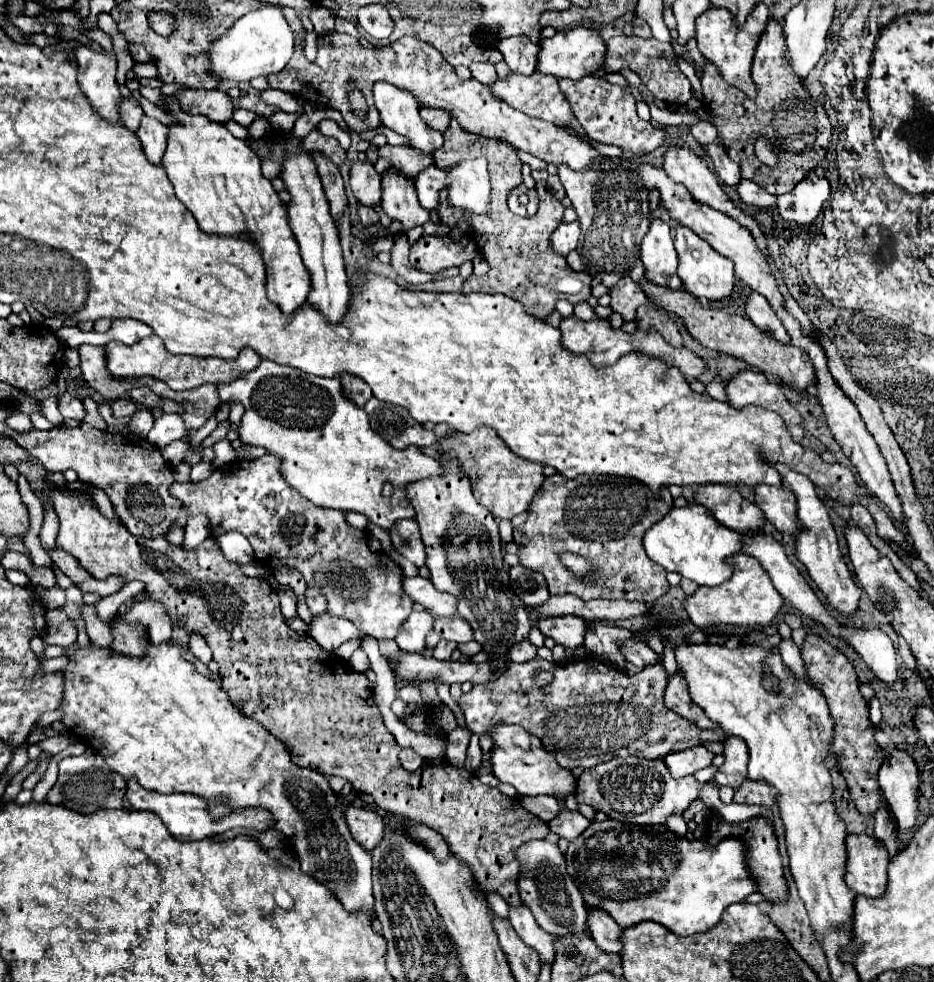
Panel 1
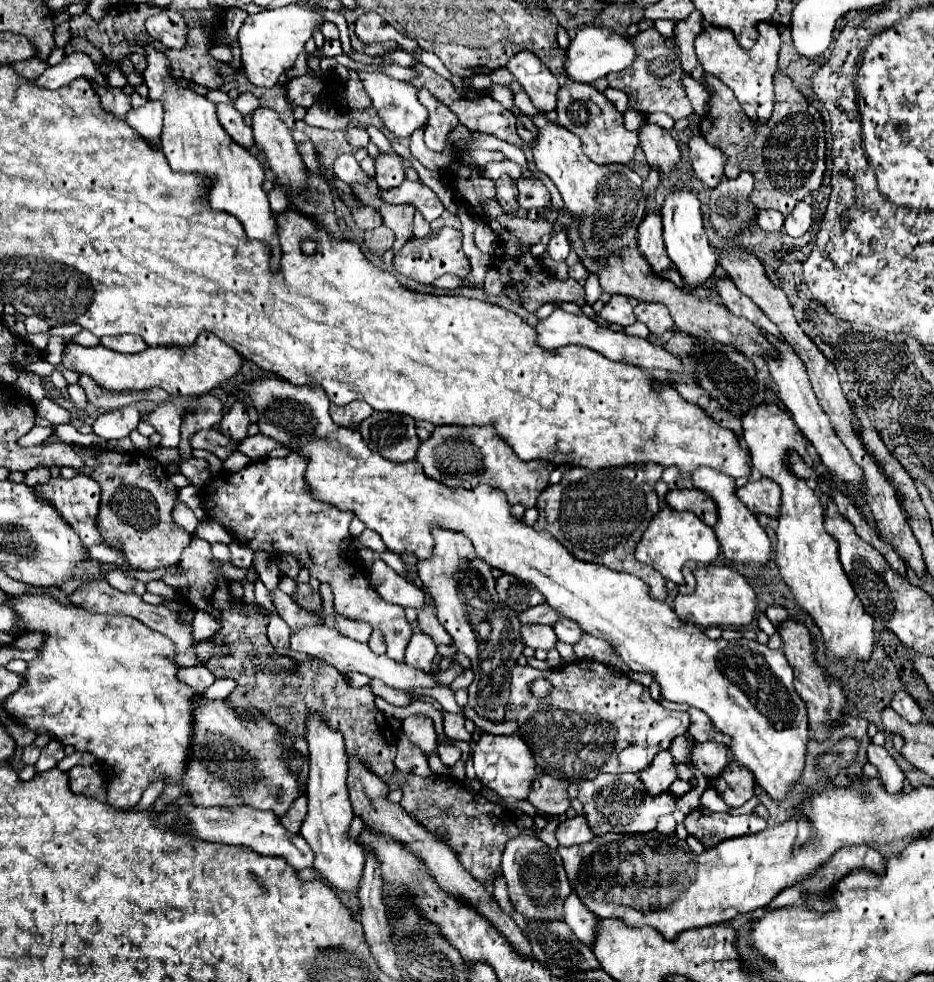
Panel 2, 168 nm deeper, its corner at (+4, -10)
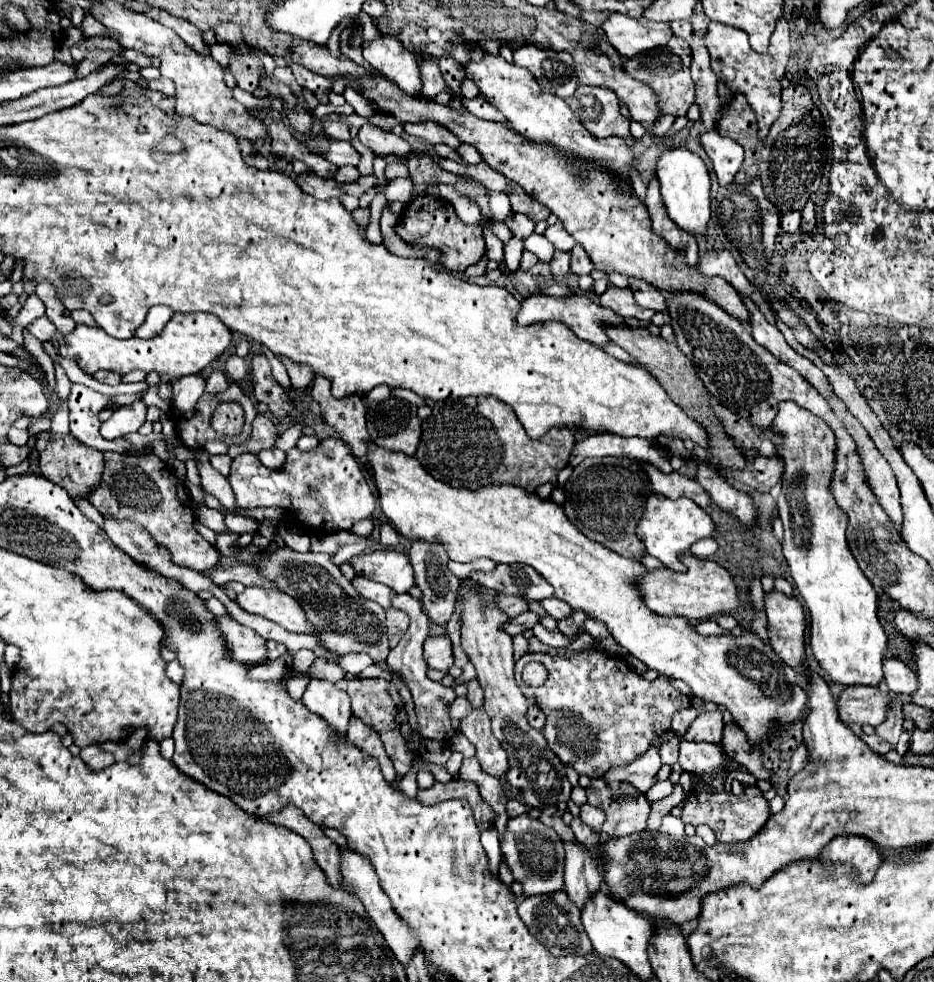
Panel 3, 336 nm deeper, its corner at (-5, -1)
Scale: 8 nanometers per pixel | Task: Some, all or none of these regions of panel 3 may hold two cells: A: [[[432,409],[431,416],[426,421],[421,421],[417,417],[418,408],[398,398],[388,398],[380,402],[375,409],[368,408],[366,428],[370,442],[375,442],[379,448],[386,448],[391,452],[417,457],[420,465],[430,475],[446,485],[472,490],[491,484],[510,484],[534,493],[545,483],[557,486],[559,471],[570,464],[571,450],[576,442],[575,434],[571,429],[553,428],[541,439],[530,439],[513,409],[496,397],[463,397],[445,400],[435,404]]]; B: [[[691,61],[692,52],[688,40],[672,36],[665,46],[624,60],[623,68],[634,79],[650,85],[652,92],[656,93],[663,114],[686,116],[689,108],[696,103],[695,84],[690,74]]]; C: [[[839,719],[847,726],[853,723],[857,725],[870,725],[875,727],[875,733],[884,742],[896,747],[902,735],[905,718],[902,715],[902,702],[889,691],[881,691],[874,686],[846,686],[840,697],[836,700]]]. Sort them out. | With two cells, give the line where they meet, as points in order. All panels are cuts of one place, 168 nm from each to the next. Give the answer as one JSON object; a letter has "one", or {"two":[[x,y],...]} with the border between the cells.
{"A":{"two":[[422,421],[422,432],[417,448],[413,453],[414,455]]},"B":"one","C":{"two":[[897,697],[888,708],[886,717],[875,727]]}}

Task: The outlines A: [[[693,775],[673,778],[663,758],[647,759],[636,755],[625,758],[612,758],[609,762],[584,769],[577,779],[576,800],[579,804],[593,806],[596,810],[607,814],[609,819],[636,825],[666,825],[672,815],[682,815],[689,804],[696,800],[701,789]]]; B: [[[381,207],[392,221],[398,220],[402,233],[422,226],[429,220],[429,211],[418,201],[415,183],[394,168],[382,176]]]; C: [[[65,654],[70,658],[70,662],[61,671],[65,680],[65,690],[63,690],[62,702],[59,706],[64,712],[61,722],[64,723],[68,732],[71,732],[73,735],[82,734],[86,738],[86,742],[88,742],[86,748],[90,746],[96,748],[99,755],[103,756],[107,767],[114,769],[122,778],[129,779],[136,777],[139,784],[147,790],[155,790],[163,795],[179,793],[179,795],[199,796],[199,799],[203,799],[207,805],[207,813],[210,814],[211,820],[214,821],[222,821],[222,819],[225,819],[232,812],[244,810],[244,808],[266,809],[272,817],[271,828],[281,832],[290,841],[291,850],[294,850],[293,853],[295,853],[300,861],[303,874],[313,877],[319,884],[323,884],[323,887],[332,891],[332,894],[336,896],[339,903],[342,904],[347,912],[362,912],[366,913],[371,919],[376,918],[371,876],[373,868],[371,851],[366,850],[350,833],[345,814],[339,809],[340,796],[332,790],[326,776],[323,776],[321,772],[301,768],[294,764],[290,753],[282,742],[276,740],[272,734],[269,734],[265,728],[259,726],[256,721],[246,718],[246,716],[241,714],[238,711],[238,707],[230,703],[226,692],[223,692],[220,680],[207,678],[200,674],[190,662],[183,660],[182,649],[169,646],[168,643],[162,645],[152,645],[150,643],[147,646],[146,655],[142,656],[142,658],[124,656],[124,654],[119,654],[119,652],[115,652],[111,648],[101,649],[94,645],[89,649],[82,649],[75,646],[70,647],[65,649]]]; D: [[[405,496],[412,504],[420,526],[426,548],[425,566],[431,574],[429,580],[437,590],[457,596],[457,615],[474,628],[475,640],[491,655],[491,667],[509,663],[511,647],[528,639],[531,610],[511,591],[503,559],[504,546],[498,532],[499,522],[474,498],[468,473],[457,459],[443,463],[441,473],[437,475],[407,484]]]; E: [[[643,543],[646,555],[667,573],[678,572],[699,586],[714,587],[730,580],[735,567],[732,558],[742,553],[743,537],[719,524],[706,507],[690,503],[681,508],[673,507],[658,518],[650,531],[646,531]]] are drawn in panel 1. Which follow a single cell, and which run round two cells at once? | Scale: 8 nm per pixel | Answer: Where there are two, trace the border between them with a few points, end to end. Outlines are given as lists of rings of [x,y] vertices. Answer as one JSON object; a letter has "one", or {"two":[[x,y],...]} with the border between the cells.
{"A":"one","B":"one","C":"one","D":"one","E":"one"}

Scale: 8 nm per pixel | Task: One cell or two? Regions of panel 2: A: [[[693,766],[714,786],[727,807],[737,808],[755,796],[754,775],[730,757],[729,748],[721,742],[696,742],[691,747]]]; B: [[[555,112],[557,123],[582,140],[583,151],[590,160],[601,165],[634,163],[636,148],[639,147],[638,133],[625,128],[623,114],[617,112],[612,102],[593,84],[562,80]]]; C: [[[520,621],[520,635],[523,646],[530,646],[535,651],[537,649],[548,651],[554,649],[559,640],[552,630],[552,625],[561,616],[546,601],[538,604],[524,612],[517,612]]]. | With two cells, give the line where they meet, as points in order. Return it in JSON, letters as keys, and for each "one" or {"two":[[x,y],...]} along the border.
{"A":{"two":[[730,757],[721,772],[708,779]]},"B":"one","C":{"two":[[521,625],[537,622],[551,627]]}}

